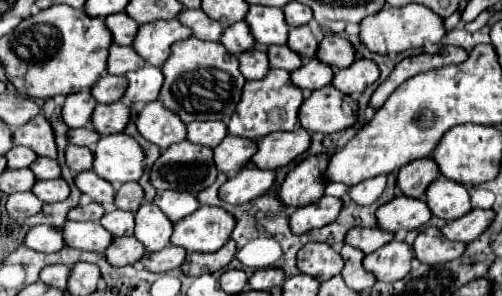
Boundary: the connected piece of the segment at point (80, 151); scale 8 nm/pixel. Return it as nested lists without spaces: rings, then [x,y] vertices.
[[[69,144],[65,148],[65,164],[73,174],[79,174],[83,170],[91,170],[91,150],[83,146],[73,146]]]

